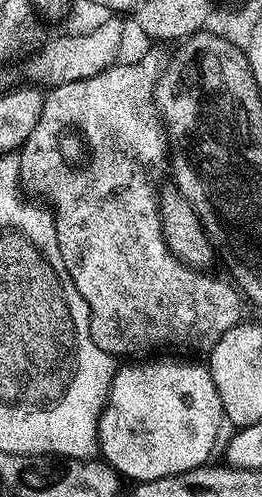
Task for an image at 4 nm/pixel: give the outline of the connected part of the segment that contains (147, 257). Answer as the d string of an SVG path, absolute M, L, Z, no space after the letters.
M146 52L135 64L123 64L118 62L113 67L103 70L95 77L84 78L67 84L60 84L51 87L45 93L44 111L40 114L40 122L36 122L36 130L28 134L28 138L22 144L17 153L18 165L20 166L20 178L23 189L27 193L35 192L47 205L52 206L54 214L54 225L56 226L56 238L60 242L60 254L64 258L64 266L76 286L80 290L80 298L90 311L90 337L100 346L100 350L110 353L115 358L146 358L151 354L158 354L161 348L175 348L178 354L194 354L190 352L202 352L209 354L232 330L232 326L243 323L242 304L244 297L237 287L229 279L221 280L218 276L206 276L205 271L190 268L182 261L170 253L168 246L164 242L162 233L162 214L160 211L160 196L154 193L154 184L150 181L150 176L146 173L146 168L142 164L158 164L165 161L168 156L168 137L162 118L158 114L158 105L154 103L154 87L158 84L158 78L164 71L164 60L161 60L154 52Z

